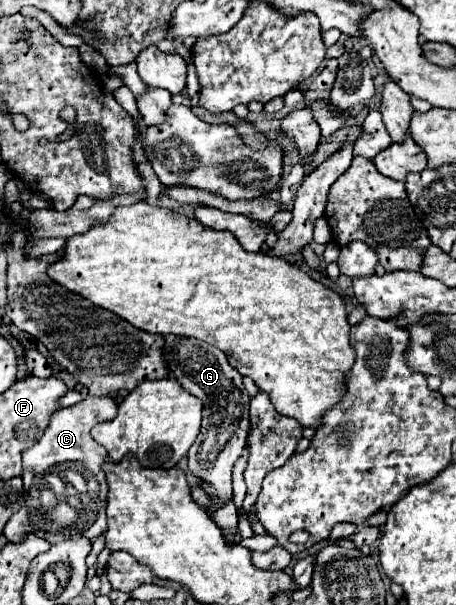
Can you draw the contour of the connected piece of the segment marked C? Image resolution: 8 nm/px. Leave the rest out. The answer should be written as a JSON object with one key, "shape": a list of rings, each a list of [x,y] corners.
{"shape":[[[87,397],[81,403],[77,403],[75,407],[55,411],[51,417],[51,423],[45,429],[39,443],[35,447],[23,451],[23,483],[25,483],[25,487],[33,487],[33,479],[37,475],[43,475],[53,465],[67,463],[67,461],[81,461],[81,463],[85,463],[85,467],[89,467],[89,471],[95,475],[95,479],[105,489],[105,483],[103,483],[105,475],[101,471],[101,463],[107,459],[107,451],[91,437],[91,429],[97,423],[115,419],[115,415],[117,415],[117,403],[111,397]]]}

